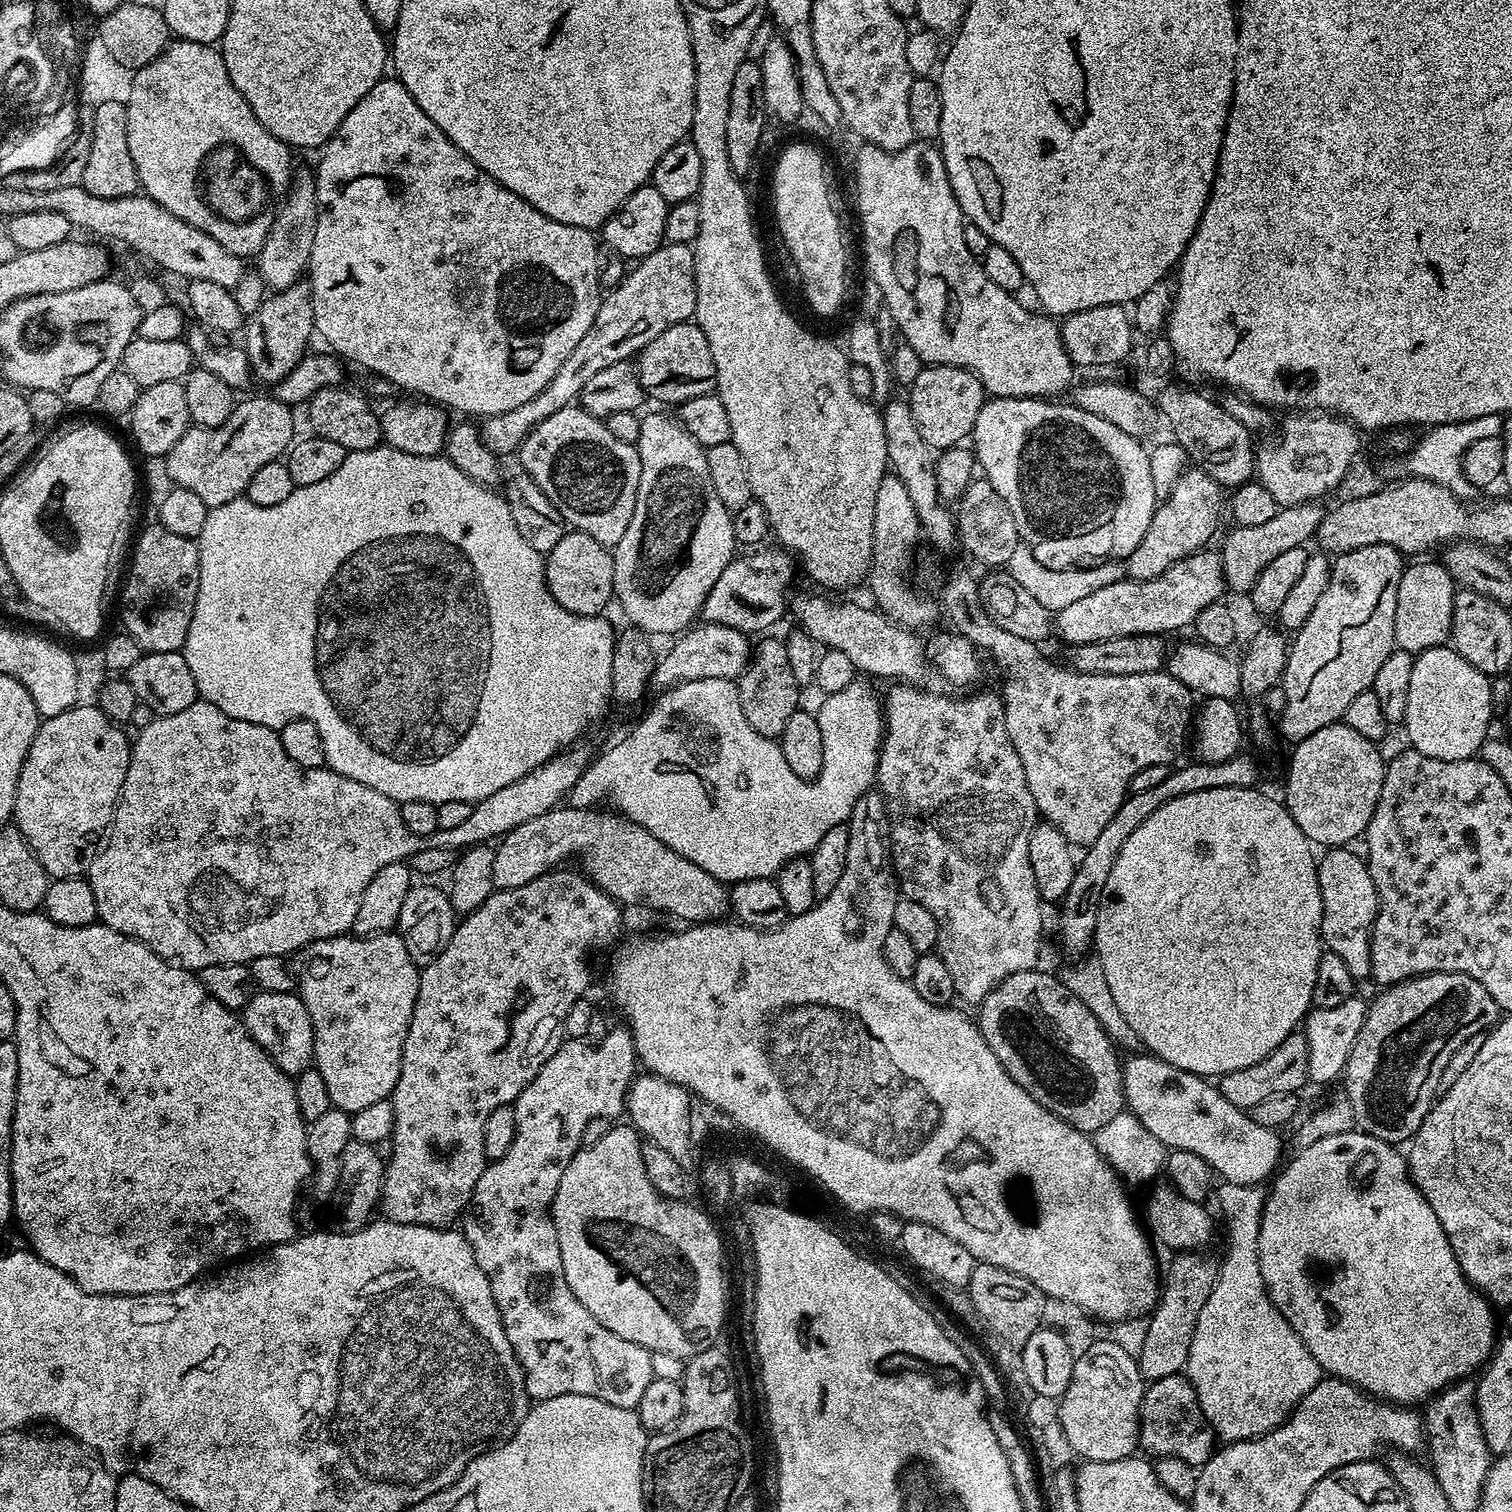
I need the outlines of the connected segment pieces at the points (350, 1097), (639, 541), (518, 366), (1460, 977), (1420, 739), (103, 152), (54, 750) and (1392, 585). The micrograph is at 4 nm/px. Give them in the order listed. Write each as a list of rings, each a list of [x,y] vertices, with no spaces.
[[[395,931],[380,932],[376,936],[357,936],[355,934],[331,936],[325,940],[308,944],[299,952],[292,953],[290,967],[293,976],[296,977],[295,991],[310,1014],[312,1036],[316,1039],[312,1047],[314,1066],[318,1070],[318,1074],[322,1074],[322,1078],[326,1081],[326,1090],[330,1093],[332,1106],[351,1114],[358,1110],[366,1110],[366,1106],[371,1106],[374,1102],[389,1099],[398,1082],[400,1063],[402,1062],[402,1046],[406,1042],[410,1018],[414,1014],[414,1002],[418,998],[418,982],[420,981],[420,968],[410,958],[410,950],[406,950],[406,942]]]
[[[652,412],[648,417],[645,415],[640,424],[641,434],[635,445],[640,455],[642,474],[638,478],[638,494],[634,502],[634,514],[630,518],[630,526],[626,526],[626,534],[622,534],[622,538],[612,552],[614,600],[617,605],[620,603],[620,608],[624,611],[624,616],[628,619],[627,623],[631,627],[639,628],[640,631],[647,632],[653,637],[668,636],[667,638],[672,638],[693,627],[694,621],[703,613],[706,594],[710,594],[710,590],[714,590],[714,582],[718,582],[722,570],[726,570],[726,566],[734,559],[734,553],[737,551],[738,545],[732,529],[732,513],[729,512],[726,506],[722,506],[718,493],[714,490],[714,482],[710,482],[710,470],[706,467],[706,449],[686,431],[675,415],[663,416],[660,412]]]
[[[395,78],[379,80],[374,86],[374,90],[370,90],[370,94],[366,94],[366,98],[362,98],[362,102],[358,102],[358,106],[354,106],[354,110],[350,110],[346,114],[346,118],[342,118],[342,126],[338,126],[336,133],[328,139],[322,155],[324,157],[320,160],[320,172],[318,168],[318,204],[320,209],[316,213],[318,226],[314,230],[314,246],[316,247],[314,272],[316,268],[316,277],[311,277],[310,280],[314,322],[316,323],[315,335],[319,339],[321,336],[333,348],[329,349],[337,357],[343,358],[345,361],[348,359],[353,360],[356,364],[361,364],[366,371],[373,372],[371,374],[373,377],[388,381],[393,389],[400,391],[401,388],[404,394],[415,394],[417,397],[431,403],[441,405],[453,413],[455,413],[454,411],[465,412],[468,415],[465,417],[468,418],[476,418],[472,416],[487,418],[489,416],[497,416],[498,414],[506,414],[506,410],[518,410],[518,406],[524,402],[529,402],[539,392],[544,392],[550,380],[558,374],[558,368],[562,366],[562,362],[573,353],[574,346],[582,341],[590,326],[594,326],[594,314],[598,314],[602,291],[600,292],[600,260],[596,257],[596,240],[592,237],[595,235],[587,228],[566,226],[562,222],[554,222],[554,218],[546,218],[541,212],[534,210],[534,206],[530,206],[530,202],[518,198],[518,194],[506,190],[506,186],[502,186],[494,178],[490,178],[490,174],[486,174],[470,158],[466,158],[466,154],[462,154],[462,150],[458,150],[458,146],[454,146],[454,142],[450,142],[450,138],[446,138],[446,134],[442,134],[442,130],[438,130],[438,126],[434,126],[434,122],[426,114],[426,110],[422,110],[422,106],[418,106],[418,102],[414,102],[410,90],[406,90],[404,83]]]
[[[1430,972],[1426,976],[1413,976],[1411,980],[1402,980],[1398,984],[1385,987],[1368,1005],[1366,1022],[1362,1022],[1362,1030],[1358,1030],[1358,1038],[1350,1050],[1348,1065],[1345,1066],[1342,1077],[1342,1090],[1350,1098],[1350,1106],[1354,1110],[1355,1127],[1359,1131],[1370,1134],[1379,1140],[1385,1140],[1387,1144],[1393,1146],[1400,1146],[1411,1141],[1412,1135],[1418,1130],[1418,1126],[1422,1126],[1426,1114],[1432,1109],[1433,1103],[1441,1091],[1442,1070],[1446,1070],[1446,1062],[1450,1062],[1450,1058],[1454,1058],[1454,1050],[1458,1050],[1458,1046],[1462,1046],[1462,1042],[1481,1035],[1485,1030],[1495,1028],[1501,1016],[1500,1007],[1494,1002],[1494,998],[1490,998],[1490,994],[1486,994],[1486,986],[1482,986],[1482,982],[1474,982],[1474,978],[1470,978],[1466,974]]]
[[[1450,646],[1431,648],[1412,661],[1410,698],[1402,728],[1408,731],[1407,743],[1430,758],[1471,760],[1489,739],[1488,727],[1494,722],[1489,677],[1483,676],[1462,654]]]
[[[102,102],[92,108],[94,114],[94,138],[90,138],[90,159],[82,174],[80,187],[98,198],[122,198],[137,195],[140,179],[134,170],[134,158],[130,158],[128,141],[128,106],[122,102]]]
[[[80,704],[56,717],[45,719],[36,729],[34,742],[30,742],[30,750],[18,778],[12,820],[52,880],[83,877],[98,851],[98,841],[111,825],[132,757],[130,736],[120,728],[123,727],[107,716],[99,706]]]
[[[1375,544],[1374,546],[1362,546],[1362,550],[1354,550],[1353,552],[1341,552],[1332,560],[1332,573],[1330,574],[1330,582],[1326,586],[1326,594],[1322,594],[1322,599],[1318,601],[1318,606],[1314,606],[1314,610],[1310,613],[1310,618],[1306,618],[1306,622],[1301,628],[1295,629],[1294,635],[1291,637],[1290,647],[1288,649],[1288,661],[1284,667],[1284,675],[1282,677],[1282,685],[1285,690],[1286,706],[1283,712],[1279,713],[1280,728],[1278,724],[1278,732],[1285,736],[1291,742],[1299,742],[1310,738],[1310,734],[1314,734],[1314,730],[1322,730],[1322,726],[1330,726],[1337,723],[1343,717],[1346,706],[1350,706],[1350,702],[1354,702],[1354,698],[1358,698],[1358,694],[1369,691],[1374,682],[1374,674],[1378,674],[1382,662],[1386,662],[1386,658],[1396,648],[1396,639],[1394,638],[1394,610],[1396,609],[1396,595],[1398,594],[1398,582],[1402,578],[1406,567],[1405,557],[1398,550],[1394,550],[1394,546],[1386,546],[1385,544]]]

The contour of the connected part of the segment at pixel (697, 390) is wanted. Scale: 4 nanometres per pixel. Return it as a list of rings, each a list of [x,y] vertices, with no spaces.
[[[695,322],[675,324],[662,330],[654,342],[639,352],[634,367],[645,393],[673,406],[711,393],[716,387],[714,354],[710,354],[710,342],[706,342],[706,334],[702,334]]]

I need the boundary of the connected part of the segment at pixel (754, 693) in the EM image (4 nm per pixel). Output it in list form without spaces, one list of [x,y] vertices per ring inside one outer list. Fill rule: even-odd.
[[[779,639],[764,640],[754,648],[754,655],[747,670],[738,678],[742,714],[746,714],[746,722],[758,730],[758,734],[778,738],[782,730],[786,730],[786,722],[790,714],[800,707],[801,685],[794,682],[794,674],[788,665],[786,646]]]

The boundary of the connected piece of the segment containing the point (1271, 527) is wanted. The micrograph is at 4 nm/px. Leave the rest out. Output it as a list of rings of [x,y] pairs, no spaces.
[[[1319,503],[1299,504],[1289,508],[1280,508],[1274,514],[1274,518],[1269,518],[1265,524],[1259,526],[1246,526],[1245,528],[1233,527],[1233,532],[1224,540],[1224,548],[1219,549],[1222,570],[1224,571],[1224,583],[1229,589],[1236,592],[1251,593],[1254,582],[1258,574],[1278,554],[1286,554],[1286,550],[1294,550],[1301,546],[1307,545],[1313,539],[1318,530],[1318,526],[1325,516],[1325,509],[1320,509]]]

